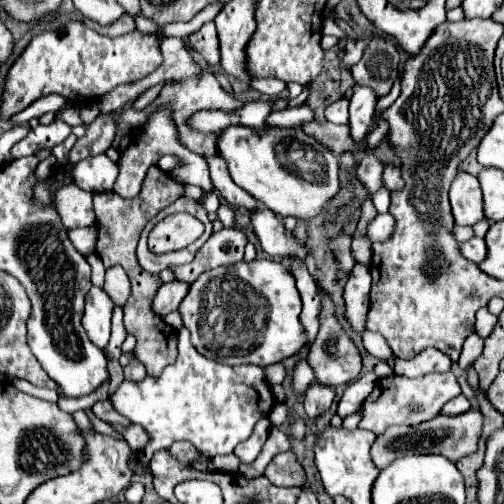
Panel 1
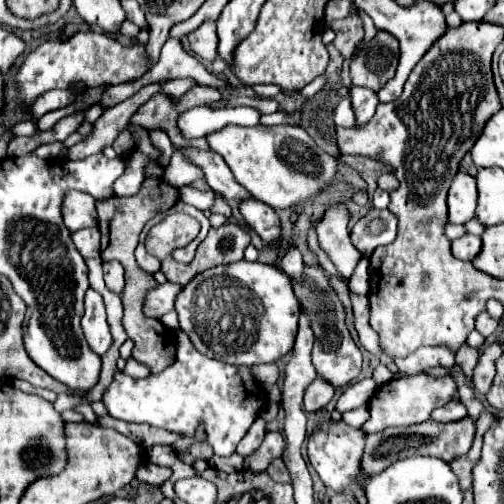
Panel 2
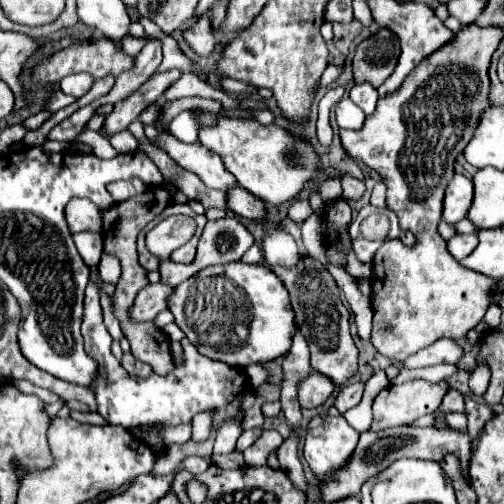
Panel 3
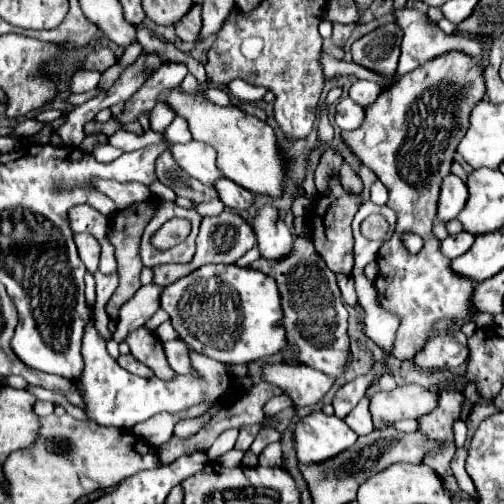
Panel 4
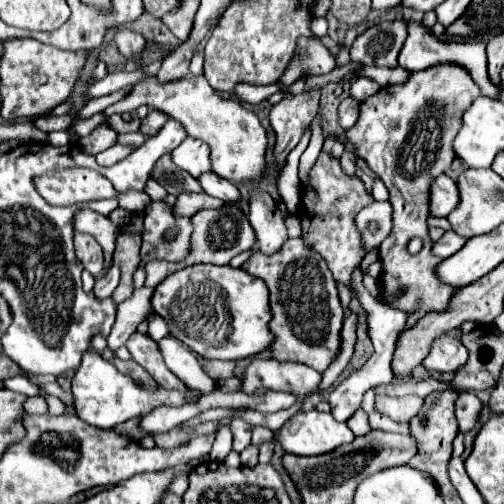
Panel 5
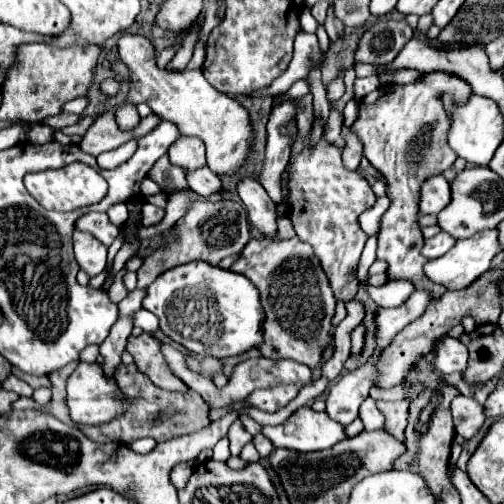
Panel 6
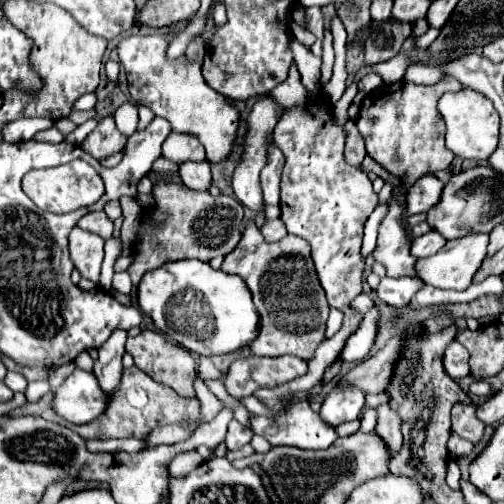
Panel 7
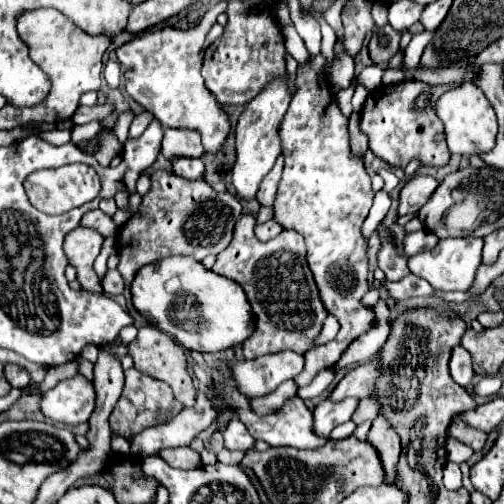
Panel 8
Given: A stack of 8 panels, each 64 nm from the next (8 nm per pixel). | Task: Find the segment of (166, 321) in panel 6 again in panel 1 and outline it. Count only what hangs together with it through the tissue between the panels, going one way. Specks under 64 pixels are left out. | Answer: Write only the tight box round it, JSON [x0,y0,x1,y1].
[180,260,306,366]

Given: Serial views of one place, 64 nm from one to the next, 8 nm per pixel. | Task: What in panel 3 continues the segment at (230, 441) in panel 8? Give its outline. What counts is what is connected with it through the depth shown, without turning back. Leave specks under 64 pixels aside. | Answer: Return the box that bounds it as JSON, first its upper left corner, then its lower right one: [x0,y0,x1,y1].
[236,428,262,452]

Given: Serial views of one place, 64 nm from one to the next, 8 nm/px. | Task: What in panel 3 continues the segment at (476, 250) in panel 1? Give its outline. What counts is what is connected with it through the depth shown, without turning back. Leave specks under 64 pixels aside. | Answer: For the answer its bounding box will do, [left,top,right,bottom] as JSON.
[448,234,478,260]

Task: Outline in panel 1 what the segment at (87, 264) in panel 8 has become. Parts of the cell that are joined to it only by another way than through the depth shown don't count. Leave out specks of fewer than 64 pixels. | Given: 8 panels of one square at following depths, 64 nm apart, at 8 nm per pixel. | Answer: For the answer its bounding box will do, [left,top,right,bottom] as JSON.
[68,226,96,256]

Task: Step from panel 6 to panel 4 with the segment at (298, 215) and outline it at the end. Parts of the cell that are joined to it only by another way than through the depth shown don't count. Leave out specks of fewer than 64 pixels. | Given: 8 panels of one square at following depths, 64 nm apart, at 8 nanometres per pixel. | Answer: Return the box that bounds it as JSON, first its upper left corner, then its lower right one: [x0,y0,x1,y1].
[310,180,360,274]

